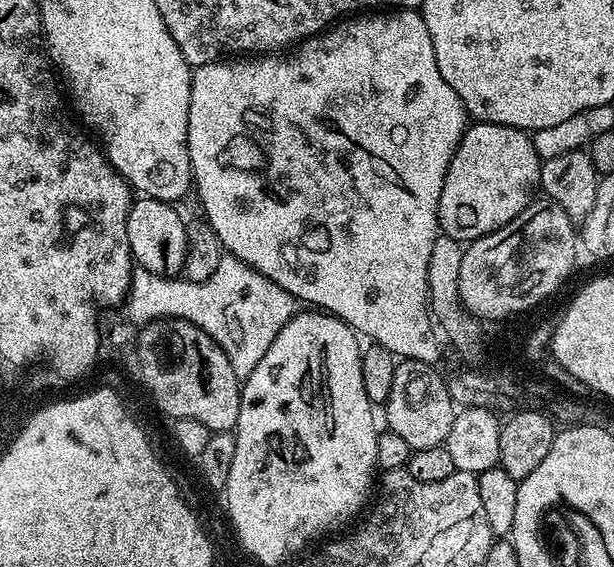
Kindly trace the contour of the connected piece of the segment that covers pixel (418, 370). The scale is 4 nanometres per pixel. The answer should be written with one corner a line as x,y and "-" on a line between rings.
401,359
394,370
394,386
390,386
390,398
382,408
382,412
388,415
387,431
399,434
406,441
406,446
414,450
441,447
456,417
454,401
448,392
448,380
440,377
436,370
430,364

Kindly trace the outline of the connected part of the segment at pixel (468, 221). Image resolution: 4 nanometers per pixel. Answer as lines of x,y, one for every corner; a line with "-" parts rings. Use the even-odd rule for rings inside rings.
479,122
465,128
442,186
441,233
461,242
471,242
518,218
537,195
541,163
531,135
519,128

